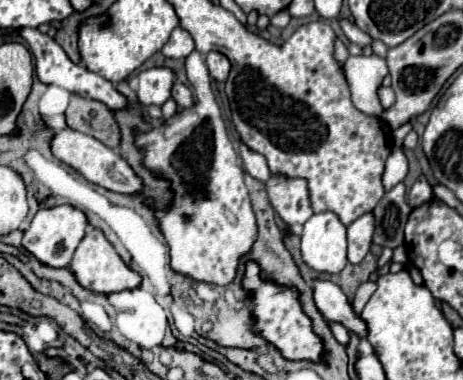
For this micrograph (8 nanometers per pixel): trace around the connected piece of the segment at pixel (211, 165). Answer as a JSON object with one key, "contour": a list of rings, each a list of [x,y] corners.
{"contour":[[[198,51],[186,57],[186,73],[196,91],[192,109],[178,111],[152,131],[138,135],[136,145],[146,151],[144,165],[154,175],[172,181],[172,207],[168,211],[156,211],[170,247],[172,269],[196,281],[228,285],[236,277],[240,257],[250,251],[256,239],[256,219],[242,167],[238,165],[236,151],[226,135],[220,107],[210,87],[210,73]]]}

